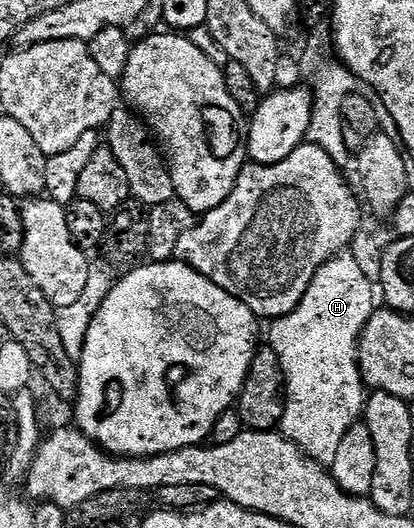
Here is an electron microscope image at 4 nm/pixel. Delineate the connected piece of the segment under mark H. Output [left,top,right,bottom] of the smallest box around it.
[267,252,374,464]

